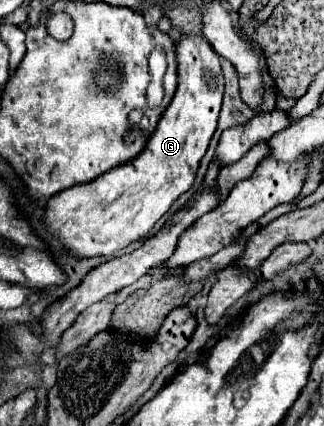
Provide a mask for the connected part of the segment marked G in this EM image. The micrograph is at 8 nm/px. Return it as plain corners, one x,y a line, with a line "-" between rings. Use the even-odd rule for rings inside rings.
188,33
180,35
176,43
176,61
178,61
178,87
176,93
162,113
154,133
146,141
144,149
128,163
118,165
110,169
110,173
104,173
102,177
86,183
70,187
58,195
54,195
48,201
44,223
48,229
56,235
58,241
62,241
68,249
72,249
78,257
96,257
96,255
112,255
130,243
146,237
150,229
158,223
158,219
168,213
172,203
186,193
196,177
198,163
204,157
208,143
216,131
220,105
222,105
222,93
224,93
224,77
220,71
220,57
214,53
214,49
208,45
206,39
200,35

